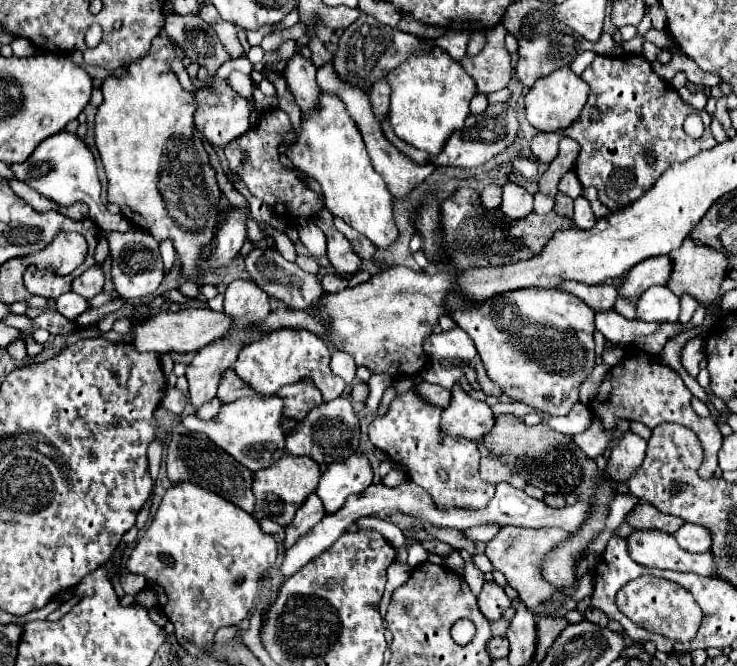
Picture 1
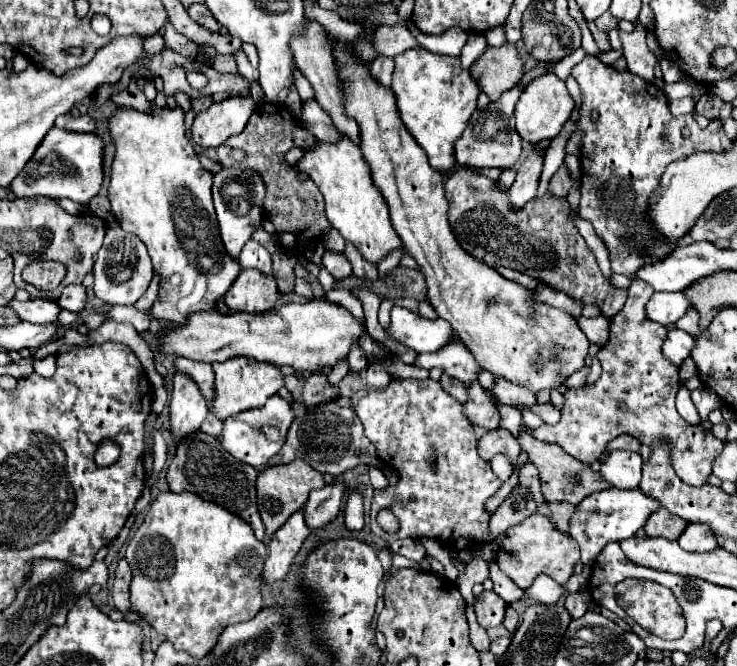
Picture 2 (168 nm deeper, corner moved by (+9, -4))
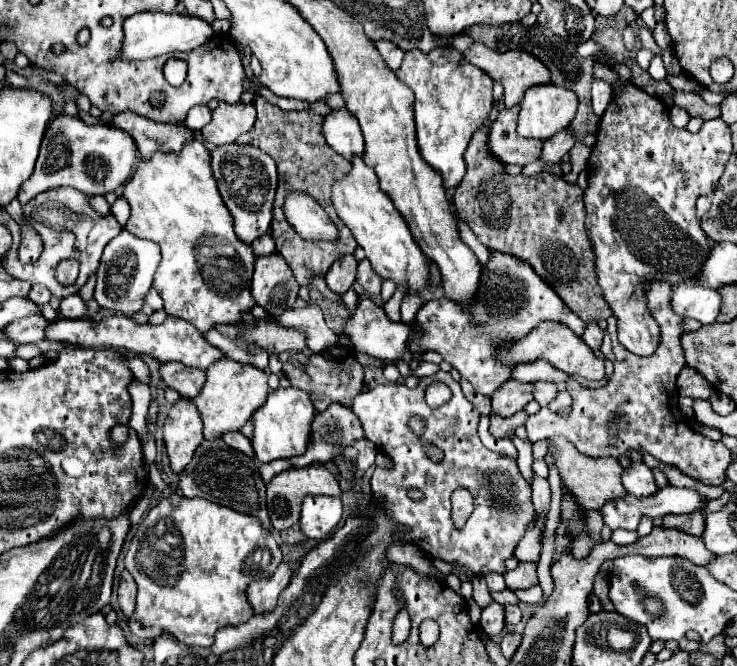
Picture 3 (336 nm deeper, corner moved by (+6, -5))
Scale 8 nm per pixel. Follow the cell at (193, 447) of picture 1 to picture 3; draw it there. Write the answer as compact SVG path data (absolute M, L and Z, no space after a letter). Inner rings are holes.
M203 440L199 444L193 460L179 474L179 488L185 498L195 498L195 496L207 498L215 504L255 516L267 530L271 528L271 520L267 516L267 506L265 506L265 482L261 480L255 458L229 448L223 440Z

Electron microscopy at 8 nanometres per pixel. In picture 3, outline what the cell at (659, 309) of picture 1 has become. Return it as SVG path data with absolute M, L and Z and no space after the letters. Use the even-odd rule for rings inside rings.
M691 282L681 284L671 296L671 310L681 318L695 318L701 324L715 322L721 308L717 290L695 286Z

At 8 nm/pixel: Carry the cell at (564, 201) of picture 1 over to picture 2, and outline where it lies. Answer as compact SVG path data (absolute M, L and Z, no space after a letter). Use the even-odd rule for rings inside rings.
M564 165L564 167L560 167L560 169L558 169L558 173L552 177L548 191L550 191L552 195L564 197L564 195L568 193L568 189L570 189L570 187L572 187L572 175L570 175L568 167Z

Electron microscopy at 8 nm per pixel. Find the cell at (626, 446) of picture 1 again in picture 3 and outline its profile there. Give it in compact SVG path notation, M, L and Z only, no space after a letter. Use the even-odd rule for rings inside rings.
M631 462L631 466L621 472L621 482L625 490L637 498L651 496L657 490L653 474L643 462Z

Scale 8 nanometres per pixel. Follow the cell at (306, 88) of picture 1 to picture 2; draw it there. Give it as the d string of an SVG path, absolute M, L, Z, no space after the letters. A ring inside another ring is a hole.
M314 99L304 103L302 123L322 143L336 143L340 141L340 137L344 137L344 133L340 133L336 125L332 125L332 119L328 117L328 113L324 113L324 109Z

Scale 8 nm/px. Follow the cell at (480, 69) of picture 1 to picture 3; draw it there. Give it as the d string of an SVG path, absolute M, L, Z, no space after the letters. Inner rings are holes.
M475 42L467 52L465 52L465 58L479 66L481 70L485 70L493 80L501 82L503 88L505 88L505 94L503 94L503 104L505 108L511 108L515 106L517 102L523 100L523 94L529 86L537 86L537 84L547 84L549 82L549 70L543 66L543 62L535 56L531 56L529 52L525 50L509 50L509 52L495 52L487 46L483 46L481 42Z

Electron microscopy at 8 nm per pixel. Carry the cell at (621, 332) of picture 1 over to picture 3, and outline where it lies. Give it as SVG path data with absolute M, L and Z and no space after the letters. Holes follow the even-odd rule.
M491 252L489 262L483 266L483 276L481 276L481 288L479 294L475 298L475 304L471 308L463 308L447 298L441 300L431 300L425 302L423 308L417 312L417 322L423 328L423 336L417 338L411 344L411 352L423 352L423 350L433 350L437 354L441 354L441 358L445 362L449 362L465 380L469 380L473 384L473 388L479 394L491 396L503 382L507 382L509 374L511 374L511 364L501 364L495 362L495 344L497 342L507 342L507 340L517 340L523 338L525 334L529 334L537 322L541 320L555 320L555 322L563 322L567 324L575 334L583 334L586 324L571 310L567 310L567 304L555 294L555 290L551 290L551 286L547 286L537 274L535 270L531 270L531 266L527 262L519 262L519 258L509 256L509 254L499 254L499 252Z

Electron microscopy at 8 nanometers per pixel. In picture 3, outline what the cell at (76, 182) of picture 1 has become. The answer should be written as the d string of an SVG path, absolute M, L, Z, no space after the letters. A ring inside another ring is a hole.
M59 114L47 128L35 170L31 178L27 178L21 184L17 198L21 204L25 204L39 192L61 186L75 188L87 196L107 194L125 184L135 164L137 164L137 146L127 132L115 130L105 124L91 126L79 118L67 118L65 114Z

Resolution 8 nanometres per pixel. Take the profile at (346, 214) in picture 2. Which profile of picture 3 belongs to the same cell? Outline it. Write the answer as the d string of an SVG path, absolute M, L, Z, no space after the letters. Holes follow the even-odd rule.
M353 156L351 170L341 180L333 182L331 192L331 202L337 210L337 216L351 230L357 246L365 250L373 270L381 278L391 278L395 284L407 282L409 292L421 290L429 278L429 260L415 244L405 220L395 210L393 202L387 198L387 194L381 192L375 172L367 168L359 156Z

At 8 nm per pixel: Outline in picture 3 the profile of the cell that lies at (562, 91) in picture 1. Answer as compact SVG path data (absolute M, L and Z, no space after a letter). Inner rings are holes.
M555 84L531 86L521 102L517 132L523 138L547 140L571 124L575 110L577 98L569 88Z

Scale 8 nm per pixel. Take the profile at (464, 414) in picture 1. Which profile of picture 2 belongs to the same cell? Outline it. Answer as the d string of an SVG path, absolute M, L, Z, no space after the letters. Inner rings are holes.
M478 383L468 385L470 401L464 405L464 413L474 425L480 425L484 429L496 429L500 425L500 413L496 397L492 397L492 391L480 387Z

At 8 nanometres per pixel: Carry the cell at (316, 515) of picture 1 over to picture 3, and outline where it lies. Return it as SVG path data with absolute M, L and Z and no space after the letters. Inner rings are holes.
M283 560L277 566L273 576L251 582L251 586L247 588L247 598L249 598L255 614L261 614L261 612L267 612L267 610L275 608L275 602L277 602L281 590L287 588L291 576L293 576L293 570L291 570L289 562Z

